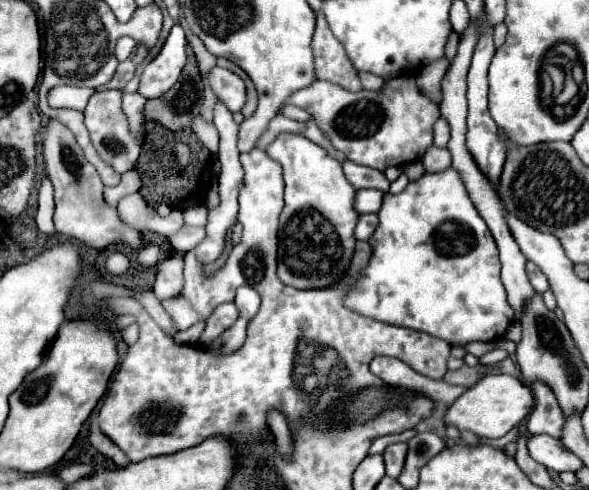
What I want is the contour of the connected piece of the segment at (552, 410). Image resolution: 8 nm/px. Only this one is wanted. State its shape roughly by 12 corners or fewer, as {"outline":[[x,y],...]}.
{"outline":[[534,381],[536,405],[528,417],[532,435],[560,437],[564,417],[542,381]]}

